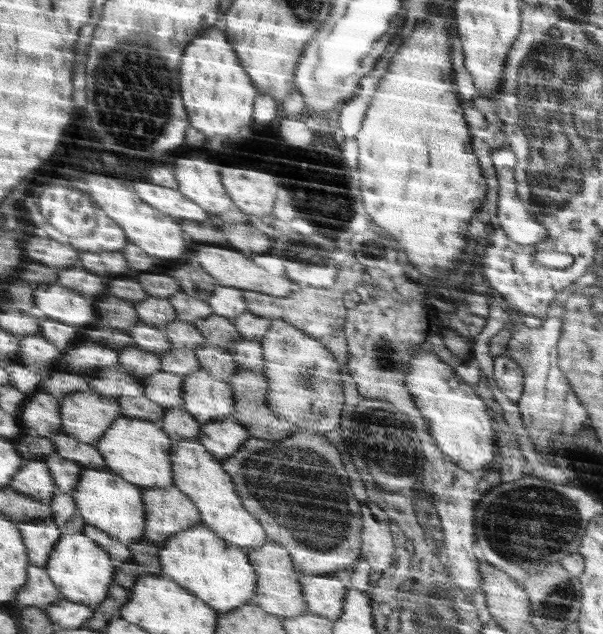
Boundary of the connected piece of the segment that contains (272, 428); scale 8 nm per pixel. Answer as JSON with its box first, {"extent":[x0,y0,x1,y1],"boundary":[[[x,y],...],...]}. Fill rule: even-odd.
{"extent":[227,369,304,441],"boundary":[[[242,369],[238,373],[234,373],[227,381],[234,389],[235,401],[235,413],[230,418],[246,427],[252,437],[279,441],[283,438],[290,438],[299,429],[304,430],[294,423],[289,423],[286,419],[281,419],[277,413],[270,411],[270,408],[267,407],[266,397],[268,397],[269,387],[268,378],[264,374]]]}

